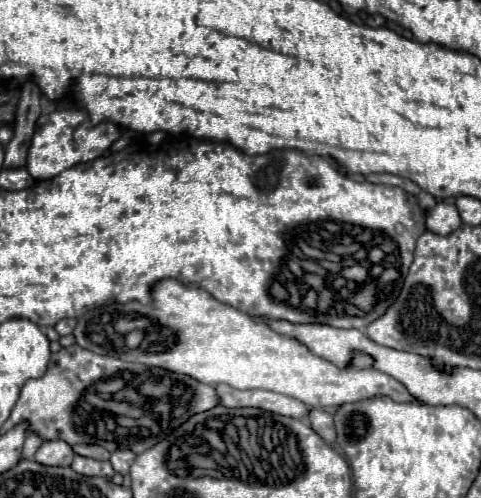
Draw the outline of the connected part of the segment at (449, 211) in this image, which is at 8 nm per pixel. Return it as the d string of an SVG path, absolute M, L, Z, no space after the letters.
M437 203L427 213L427 229L437 235L447 235L461 225L459 211L451 203Z

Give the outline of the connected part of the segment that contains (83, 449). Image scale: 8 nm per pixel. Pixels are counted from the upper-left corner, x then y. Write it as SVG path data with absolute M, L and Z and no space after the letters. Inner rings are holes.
M73 445L73 451L77 455L91 457L91 459L99 459L99 461L109 459L109 451L105 447L101 447L101 445Z

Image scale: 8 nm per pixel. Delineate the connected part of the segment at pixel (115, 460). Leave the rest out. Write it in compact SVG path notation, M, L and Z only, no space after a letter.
M117 449L111 453L111 463L113 469L121 475L129 475L131 477L131 463L135 459L135 453L129 449Z

